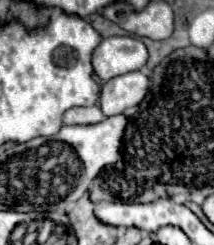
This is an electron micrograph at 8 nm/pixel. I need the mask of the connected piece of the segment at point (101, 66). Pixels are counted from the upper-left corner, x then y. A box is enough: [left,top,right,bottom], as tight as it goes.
[91,36,147,80]

